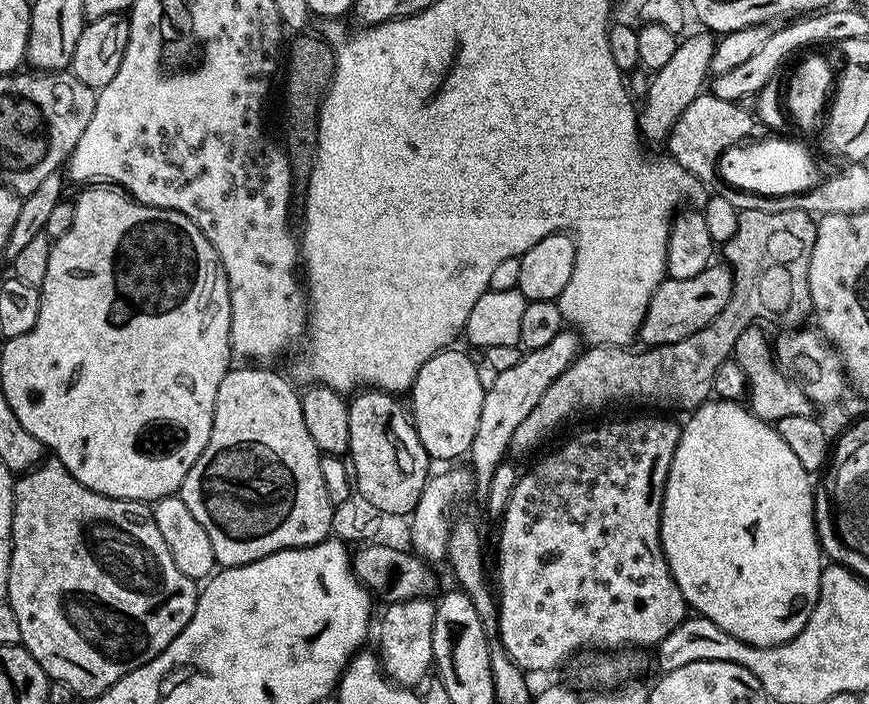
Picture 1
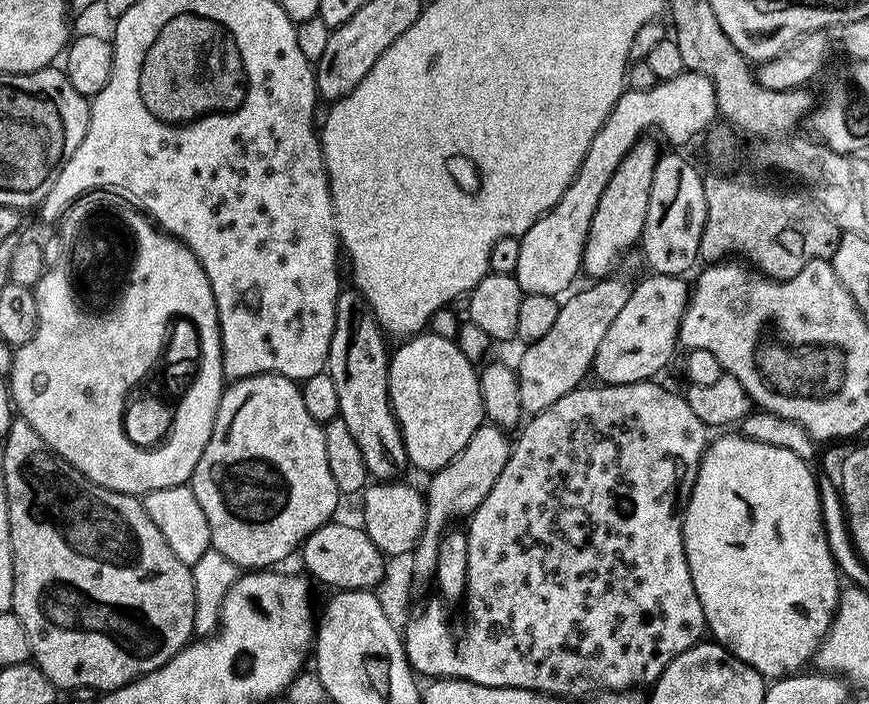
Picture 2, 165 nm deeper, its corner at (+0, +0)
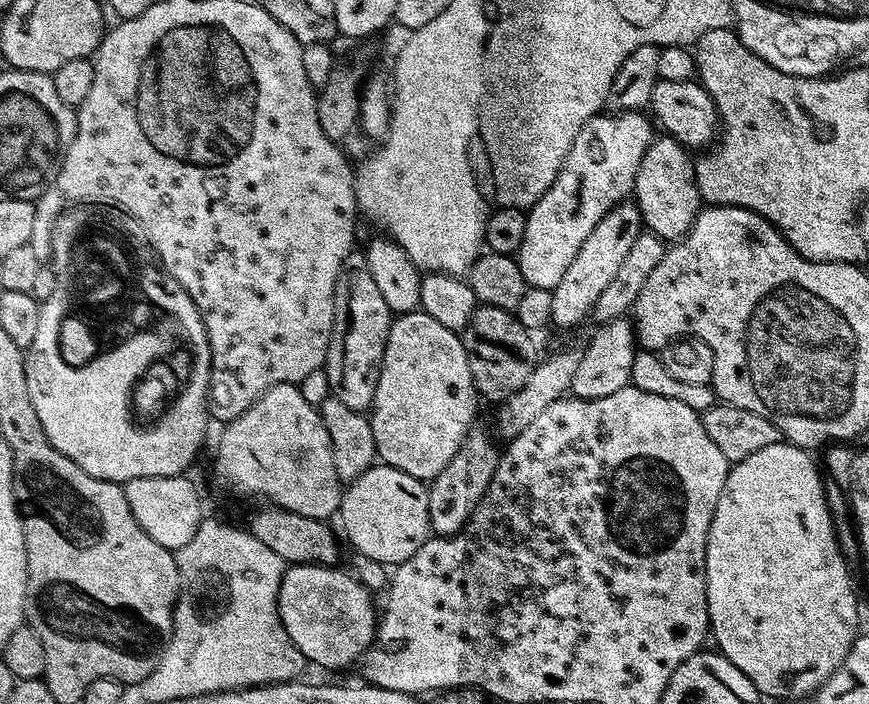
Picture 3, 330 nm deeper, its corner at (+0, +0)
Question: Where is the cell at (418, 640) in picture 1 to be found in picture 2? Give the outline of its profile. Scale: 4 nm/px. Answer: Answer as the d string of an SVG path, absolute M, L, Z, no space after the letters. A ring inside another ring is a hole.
M483 423L479 430L471 436L470 442L454 459L446 466L433 473L430 477L428 490L425 489L425 523L421 536L417 539L411 552L414 556L412 567L412 581L428 583L435 577L438 558L438 546L441 538L451 525L460 516L470 516L482 504L482 499L486 498L490 489L498 480L498 475L502 474L502 469L506 466L511 452L511 441L507 433L489 423Z

